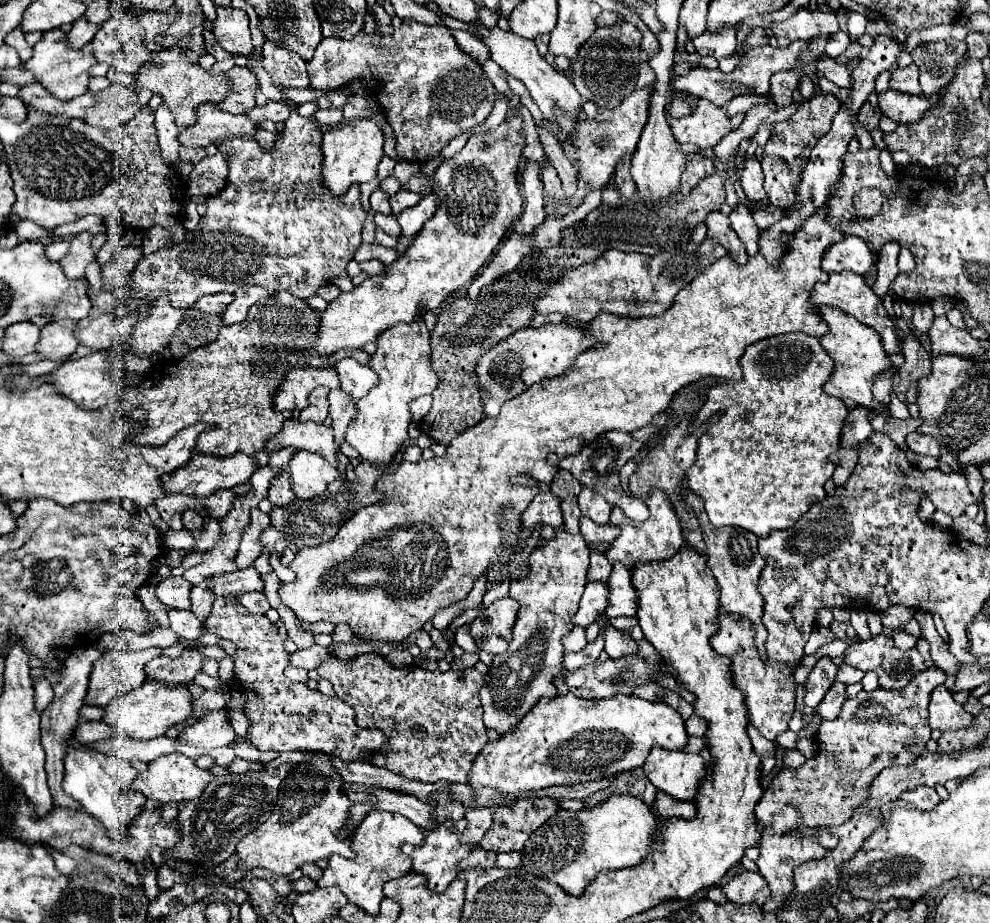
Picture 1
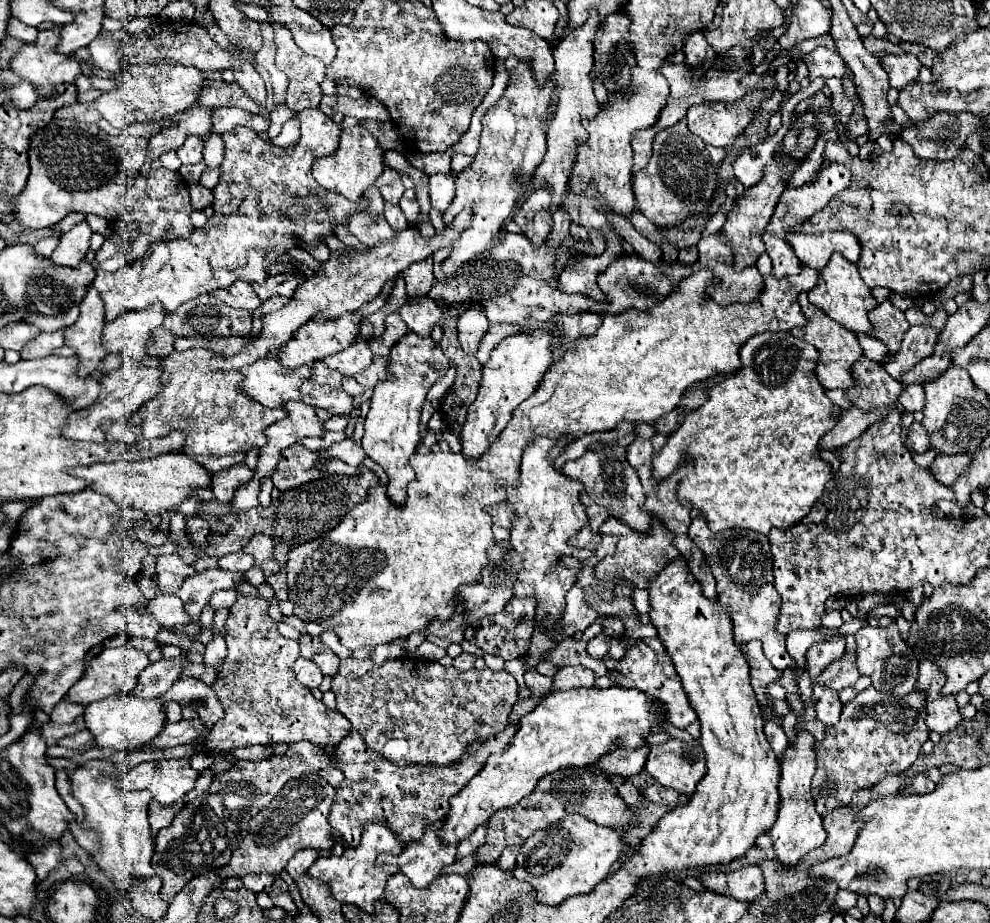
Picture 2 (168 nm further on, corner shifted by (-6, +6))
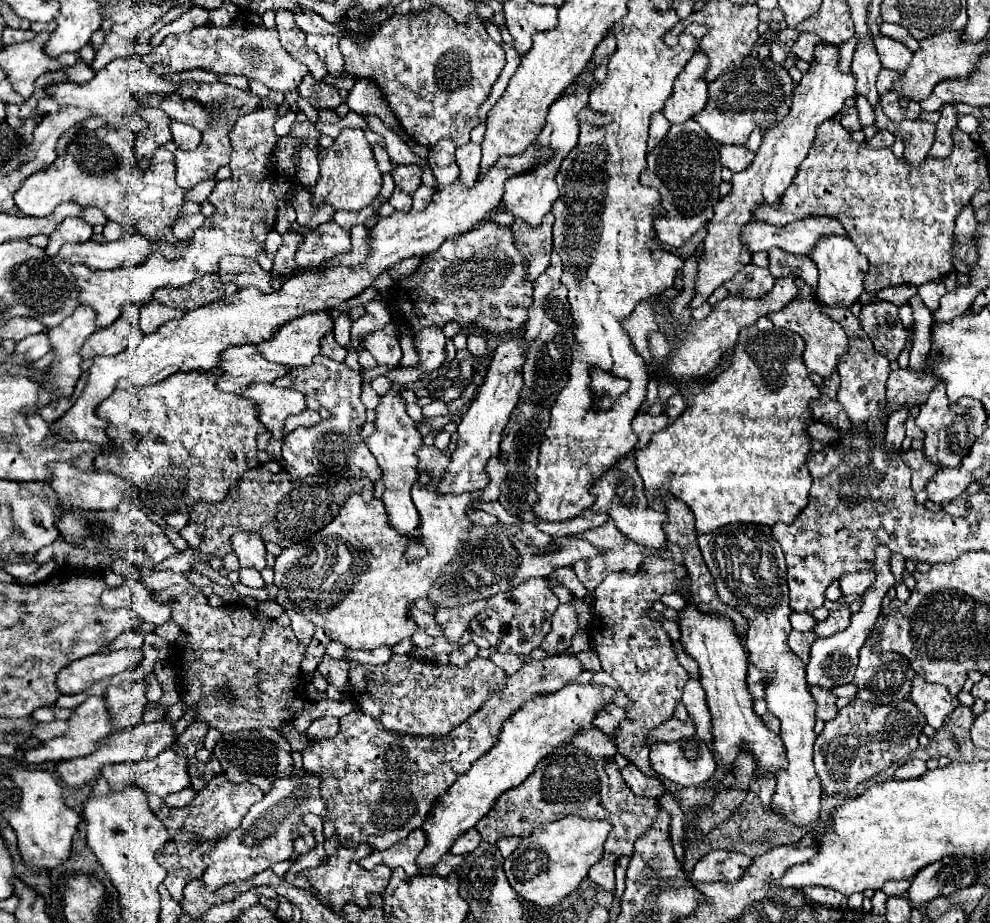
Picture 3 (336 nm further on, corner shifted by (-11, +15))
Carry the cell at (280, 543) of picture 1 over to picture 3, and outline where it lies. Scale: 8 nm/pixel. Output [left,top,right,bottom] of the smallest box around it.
[231,532,267,570]

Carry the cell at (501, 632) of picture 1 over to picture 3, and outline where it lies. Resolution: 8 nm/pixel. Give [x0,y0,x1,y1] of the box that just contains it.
[471,578,559,656]

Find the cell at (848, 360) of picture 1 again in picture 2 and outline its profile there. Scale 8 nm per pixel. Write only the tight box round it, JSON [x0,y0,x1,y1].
[790,293,862,389]

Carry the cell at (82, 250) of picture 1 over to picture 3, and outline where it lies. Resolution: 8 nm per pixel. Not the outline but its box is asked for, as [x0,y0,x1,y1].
[45,218,93,256]

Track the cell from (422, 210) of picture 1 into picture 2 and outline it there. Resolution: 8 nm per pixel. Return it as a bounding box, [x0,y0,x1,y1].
[430,175,454,211]

